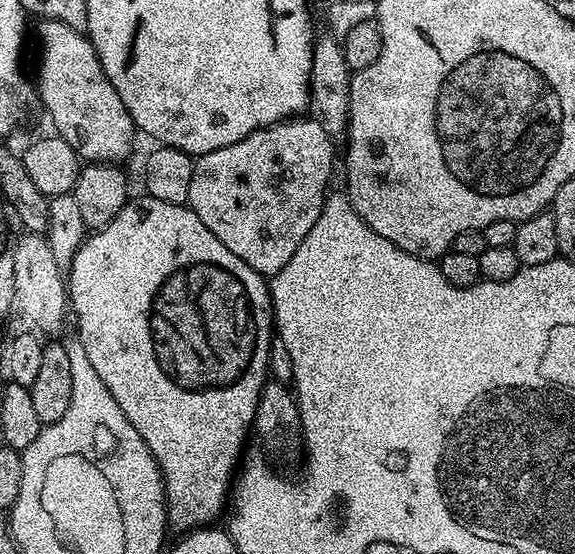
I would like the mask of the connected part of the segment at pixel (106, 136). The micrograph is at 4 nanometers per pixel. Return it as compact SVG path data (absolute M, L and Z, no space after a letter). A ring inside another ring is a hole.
M43 19L37 25L38 43L42 46L42 52L38 55L38 99L54 122L53 130L61 139L68 141L68 145L76 149L79 160L87 164L125 164L134 147L136 128L128 109L124 109L124 101L120 101L120 93L112 89L112 81L108 81L104 73L100 57L96 57L96 49L82 31L68 25L51 19Z

